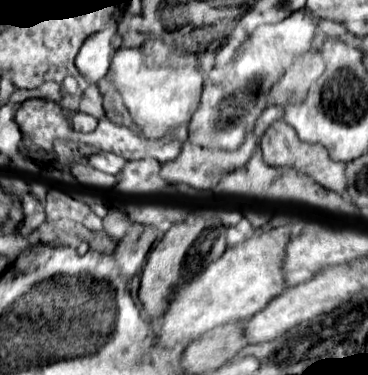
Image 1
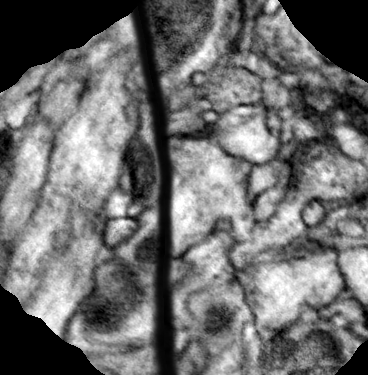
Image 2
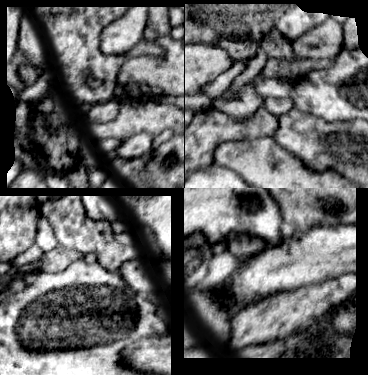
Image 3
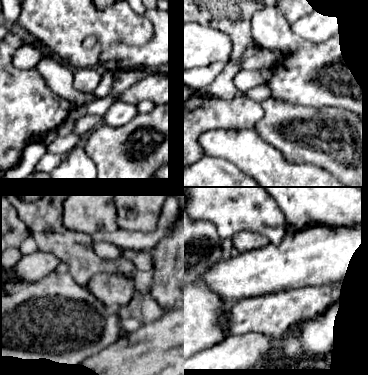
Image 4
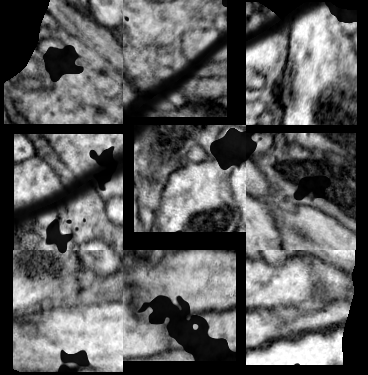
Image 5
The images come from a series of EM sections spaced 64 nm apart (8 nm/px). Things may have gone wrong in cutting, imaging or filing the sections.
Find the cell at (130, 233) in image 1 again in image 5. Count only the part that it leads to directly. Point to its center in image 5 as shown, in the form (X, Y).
(95, 250)

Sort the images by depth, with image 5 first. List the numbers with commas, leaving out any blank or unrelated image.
5, 4, 3, 2, 1

